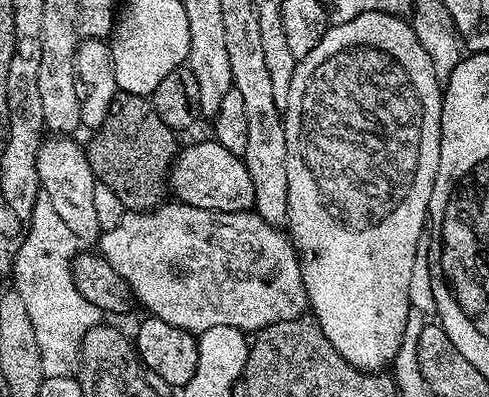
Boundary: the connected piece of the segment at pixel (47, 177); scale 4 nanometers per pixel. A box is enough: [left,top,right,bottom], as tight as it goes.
[37,138,102,241]

